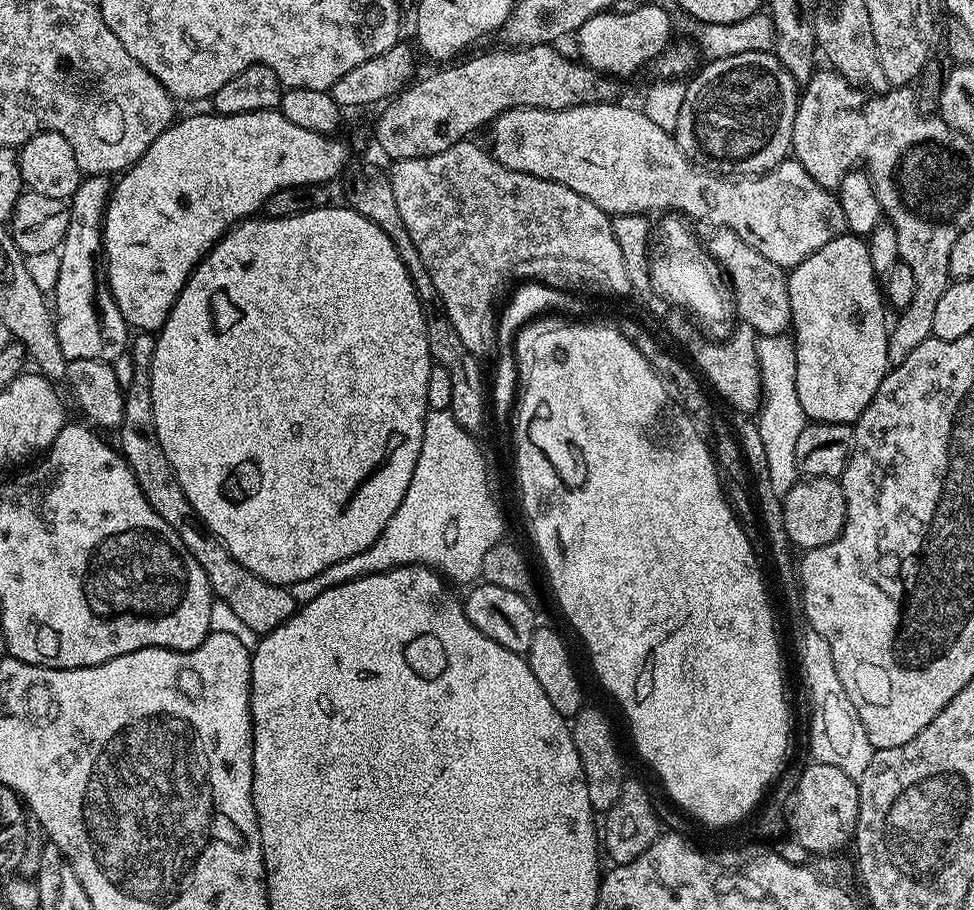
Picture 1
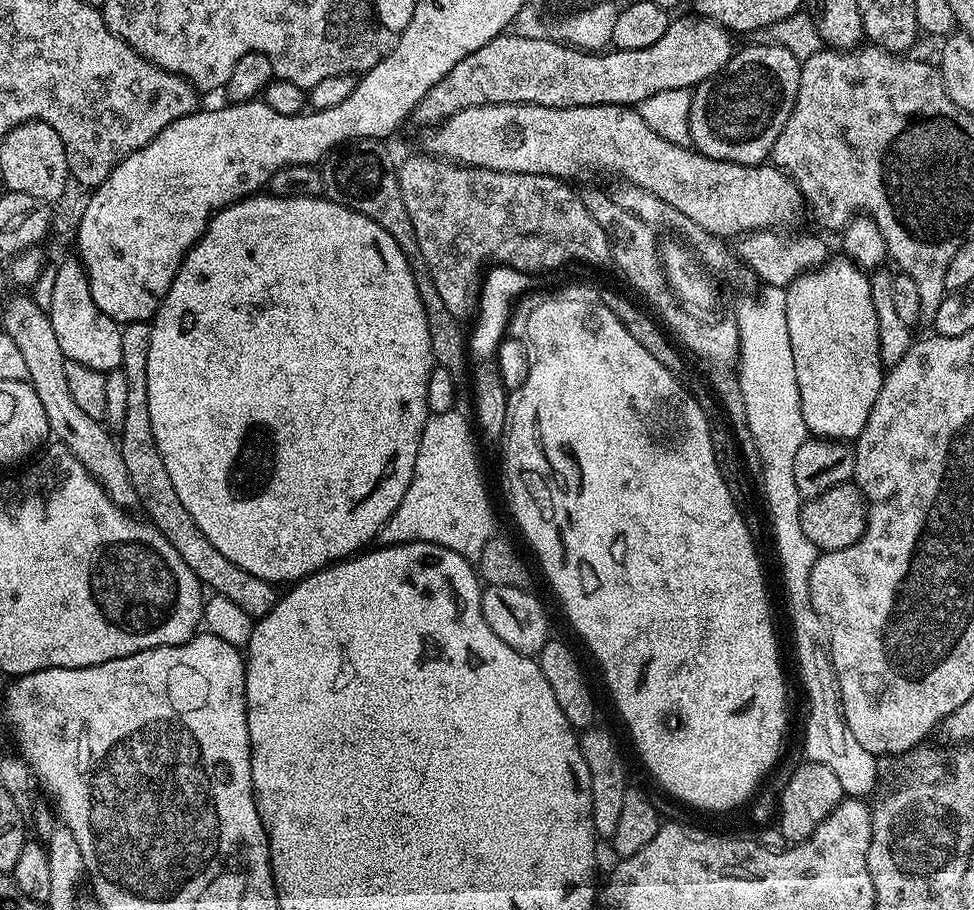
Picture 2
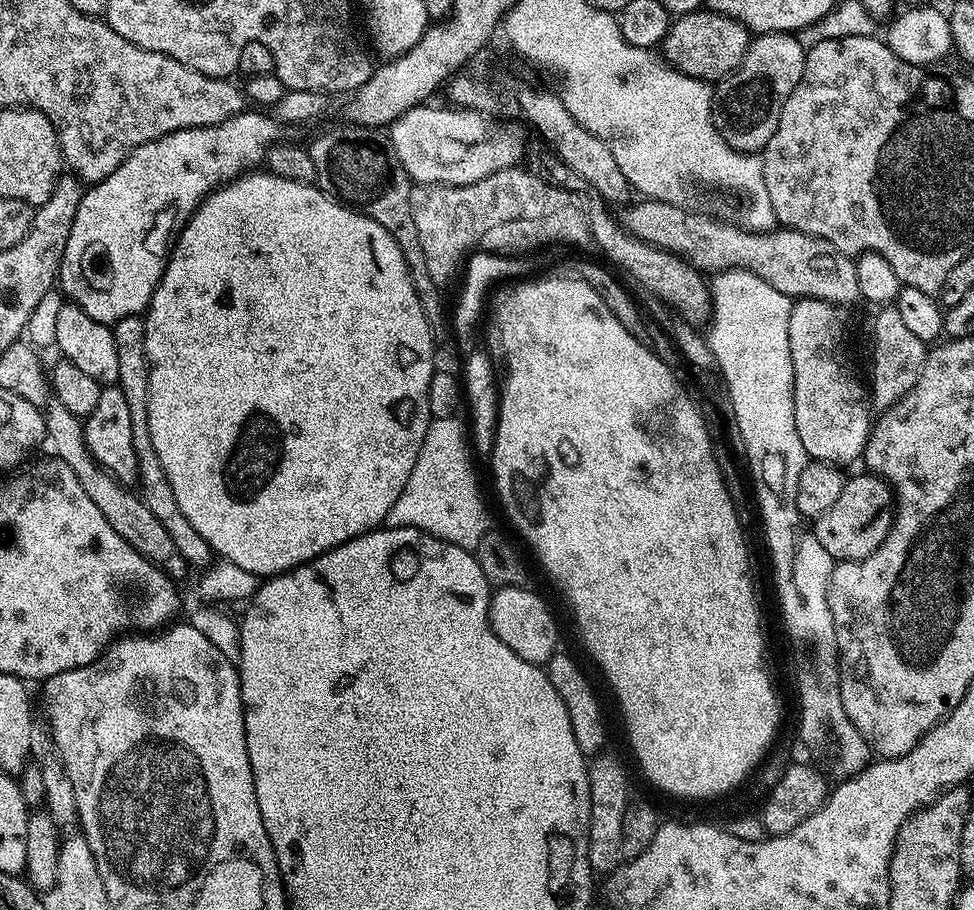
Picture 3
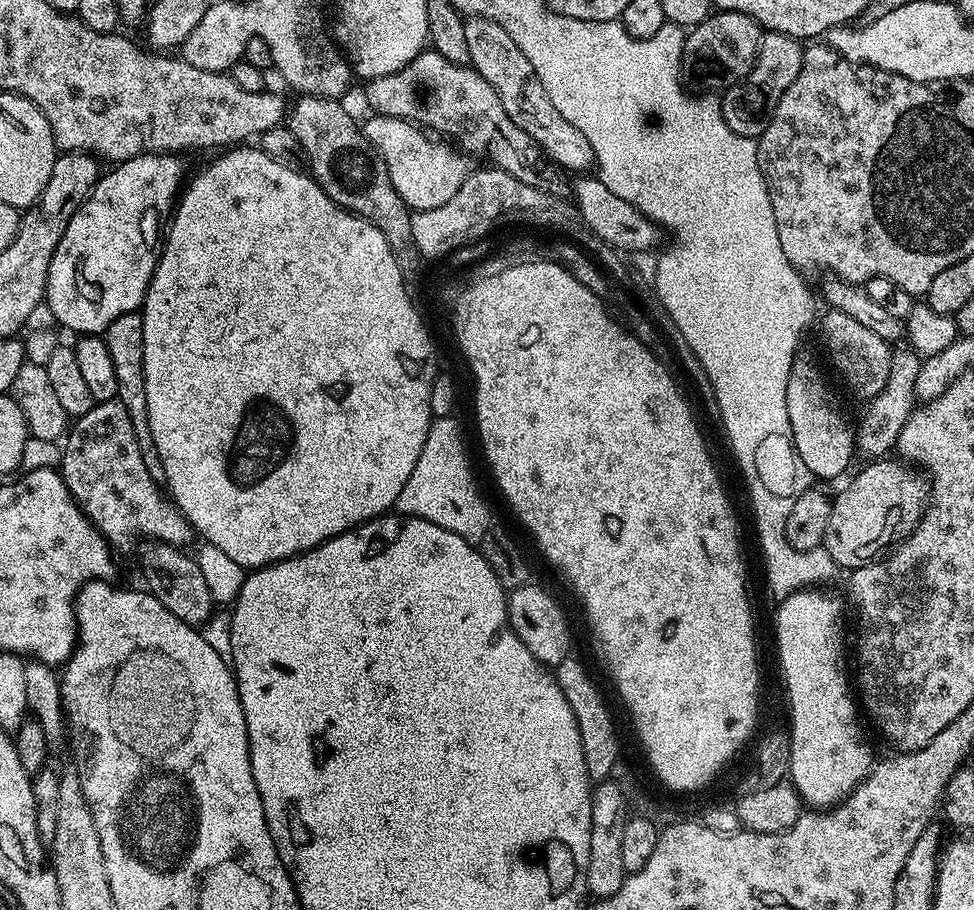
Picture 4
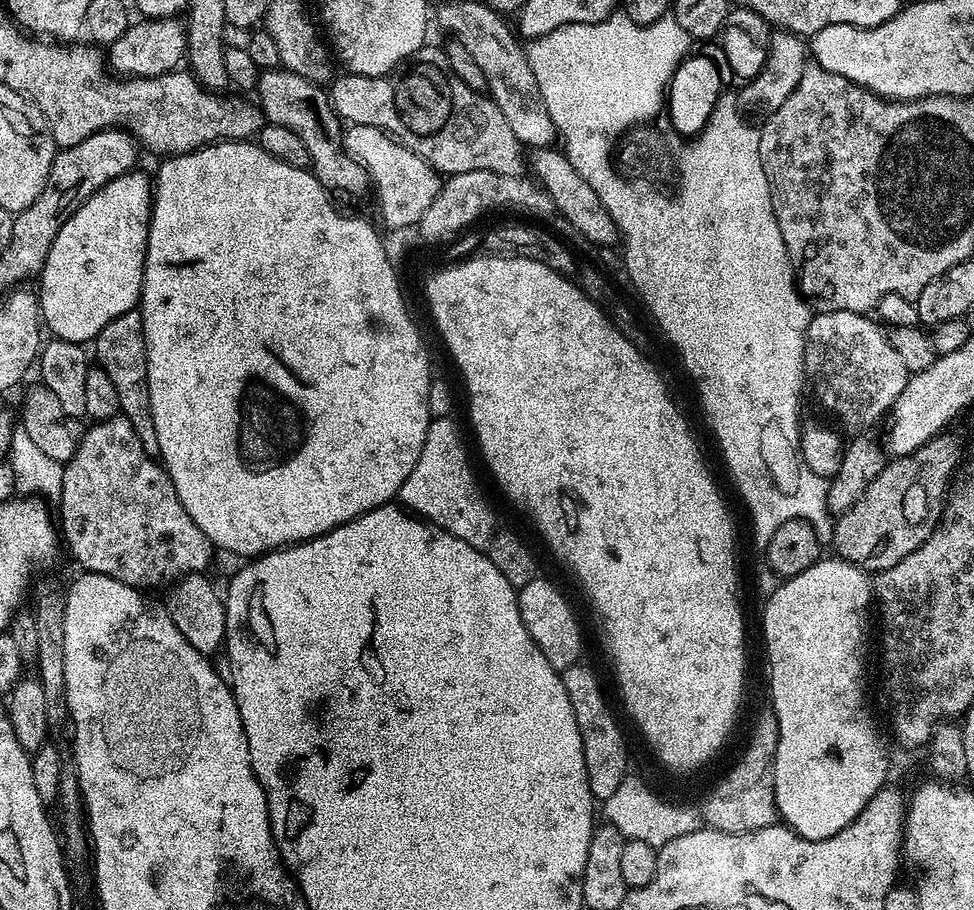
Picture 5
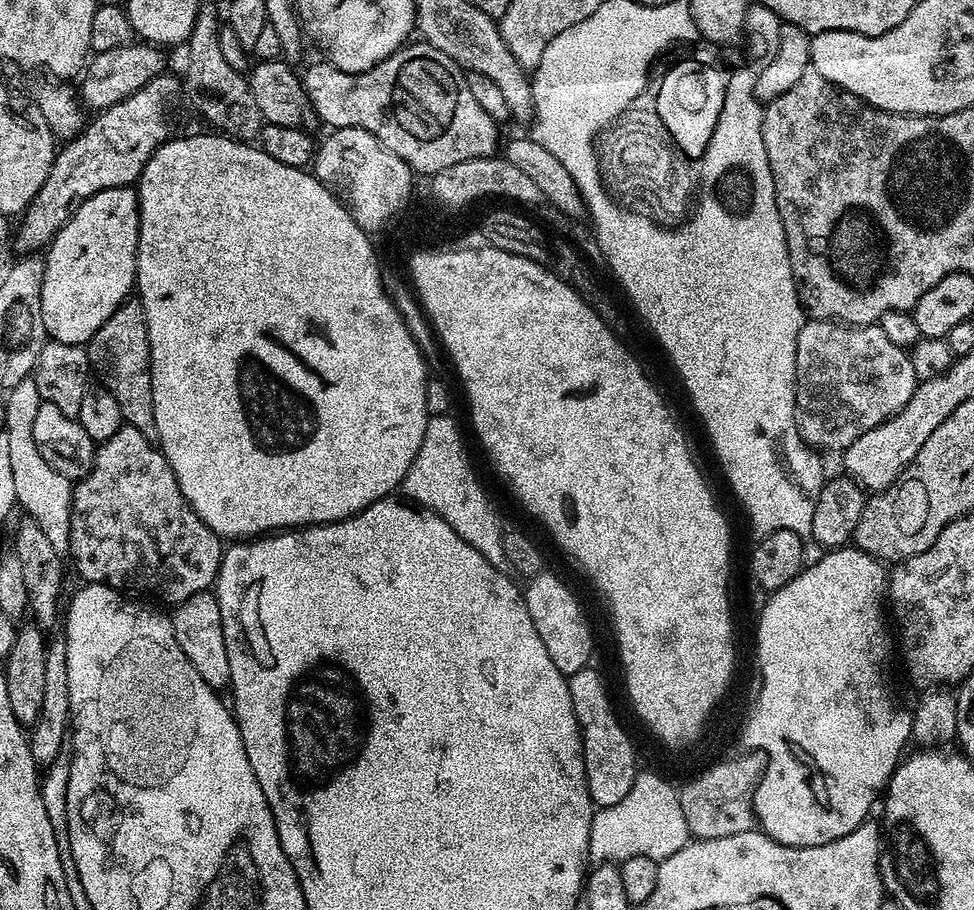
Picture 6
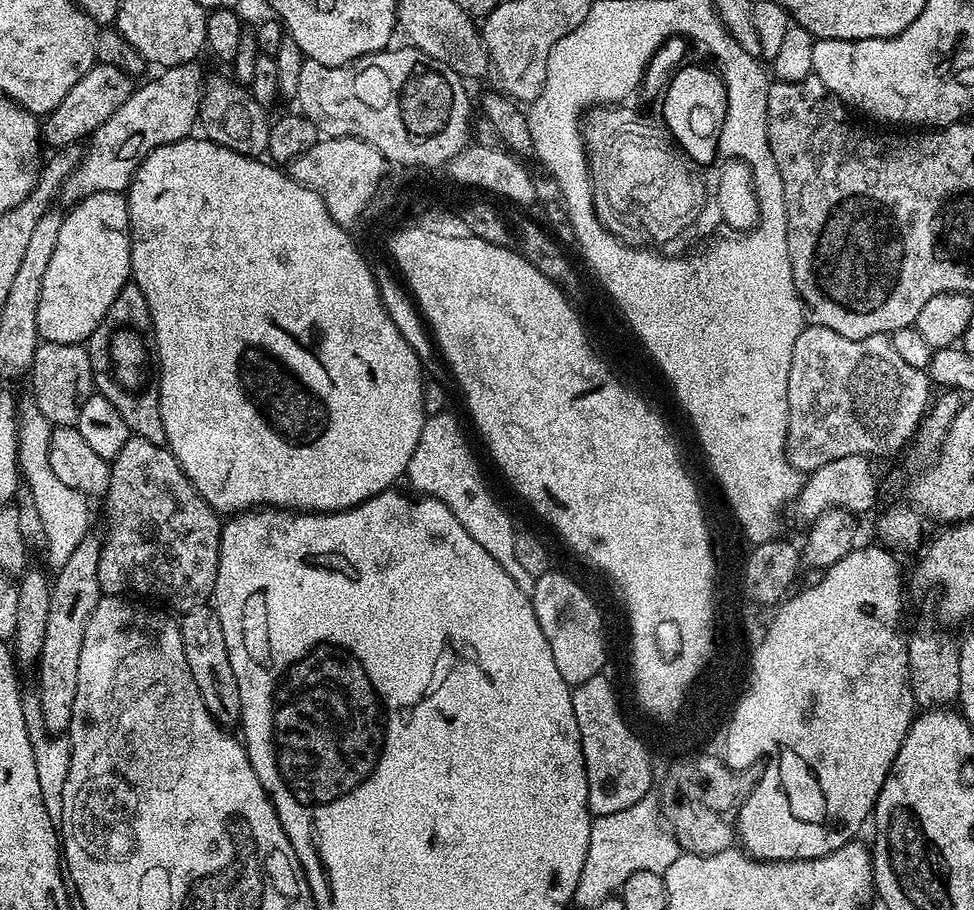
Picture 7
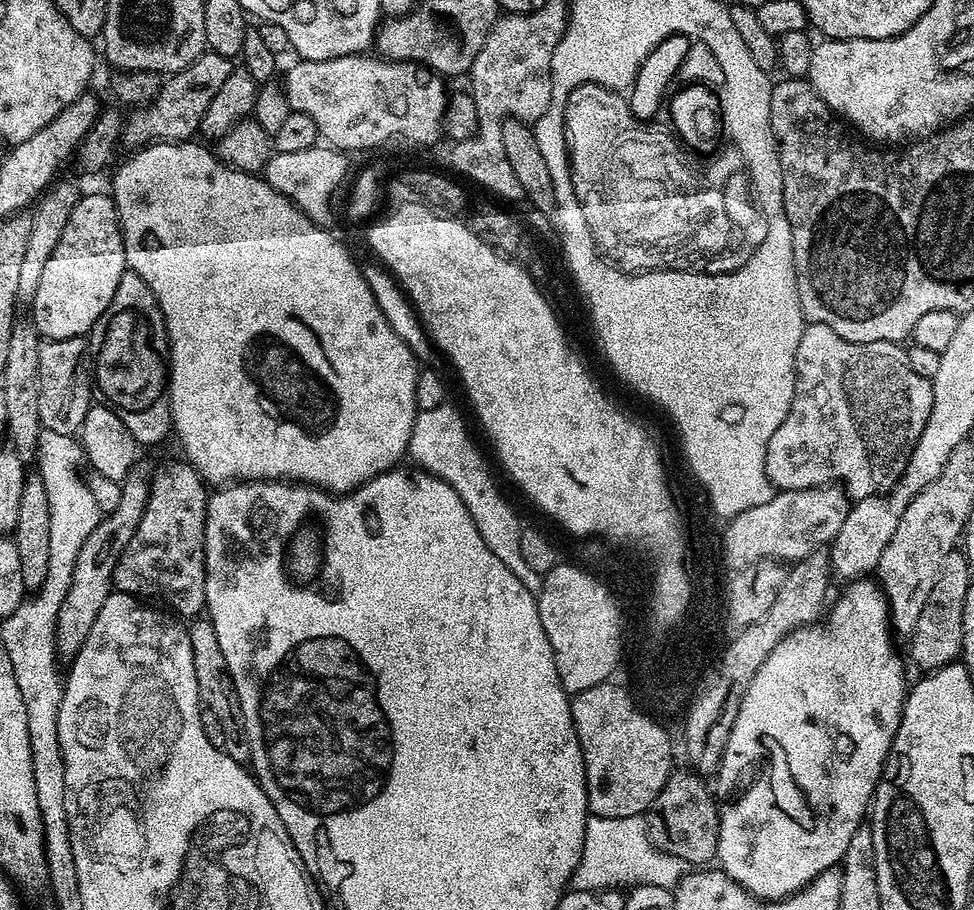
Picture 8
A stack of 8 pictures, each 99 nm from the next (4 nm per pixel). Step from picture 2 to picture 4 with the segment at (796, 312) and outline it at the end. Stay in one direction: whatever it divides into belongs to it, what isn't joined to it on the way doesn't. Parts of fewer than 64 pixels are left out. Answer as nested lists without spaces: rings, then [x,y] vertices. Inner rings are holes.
[[[804,354],[797,355],[790,366],[790,378],[786,382],[786,414],[790,418],[792,441],[798,458],[817,481],[832,480],[848,468],[852,455],[857,455],[856,433],[853,421],[844,417],[834,393],[828,389],[824,376]]]

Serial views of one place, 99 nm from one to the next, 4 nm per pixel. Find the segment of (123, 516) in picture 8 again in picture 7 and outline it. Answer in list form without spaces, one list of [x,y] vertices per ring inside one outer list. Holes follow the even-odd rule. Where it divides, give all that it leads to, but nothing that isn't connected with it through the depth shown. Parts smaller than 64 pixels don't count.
[[[87,534],[69,560],[57,569],[51,583],[48,623],[38,670],[38,689],[36,695],[42,706],[43,725],[52,735],[67,733],[70,718],[73,717],[74,697],[78,688],[78,661],[85,637],[86,622],[93,613],[94,606],[102,599],[97,570],[103,543],[101,537]]]

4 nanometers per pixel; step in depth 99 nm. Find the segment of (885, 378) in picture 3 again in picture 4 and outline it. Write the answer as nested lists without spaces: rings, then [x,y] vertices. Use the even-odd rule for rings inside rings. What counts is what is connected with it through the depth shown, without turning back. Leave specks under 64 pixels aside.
[[[897,347],[890,358],[890,374],[886,377],[886,386],[878,390],[878,394],[872,400],[867,401],[864,417],[860,424],[855,425],[856,446],[859,455],[864,458],[884,458],[896,447],[898,434],[902,434],[902,426],[910,418],[916,399],[916,383],[918,382],[918,370],[922,363],[921,357],[907,347]]]

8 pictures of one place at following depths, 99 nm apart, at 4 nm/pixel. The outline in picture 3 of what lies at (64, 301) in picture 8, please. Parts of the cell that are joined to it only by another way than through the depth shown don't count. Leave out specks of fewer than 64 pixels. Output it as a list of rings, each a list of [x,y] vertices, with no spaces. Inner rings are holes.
[[[245,110],[205,128],[183,128],[154,142],[146,142],[128,155],[126,162],[100,184],[91,185],[80,199],[74,226],[60,263],[58,284],[63,295],[77,304],[90,318],[109,326],[127,316],[140,316],[152,301],[164,273],[170,245],[202,201],[221,184],[255,169],[269,148],[281,139],[281,125],[267,111]]]

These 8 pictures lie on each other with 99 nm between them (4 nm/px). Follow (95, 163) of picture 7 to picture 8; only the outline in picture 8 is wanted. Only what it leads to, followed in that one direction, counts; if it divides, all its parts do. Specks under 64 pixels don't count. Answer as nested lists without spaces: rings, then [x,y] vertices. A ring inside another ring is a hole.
[[[205,50],[190,66],[186,66],[181,72],[171,73],[161,83],[160,92],[149,104],[133,107],[129,111],[132,113],[127,113],[123,147],[135,150],[153,142],[184,142],[195,137],[206,114],[206,106],[210,106],[210,98],[214,98],[222,82],[230,78],[233,67],[233,61],[229,57]]]

